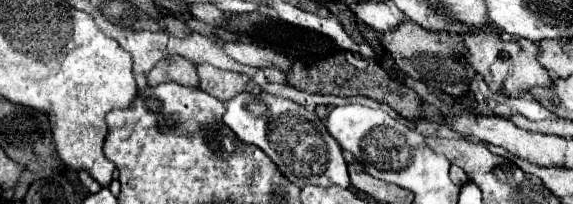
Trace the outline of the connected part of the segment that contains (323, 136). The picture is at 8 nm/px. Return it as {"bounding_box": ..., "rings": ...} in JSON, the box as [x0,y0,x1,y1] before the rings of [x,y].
{"bounding_box":[300,132,350,188],"rings":[[[320,132],[320,140],[328,144],[328,160],[324,160],[324,172],[320,172],[320,176],[300,176],[300,180],[304,180],[304,186],[316,184],[328,188],[336,184],[342,188],[350,188],[350,178],[348,178],[346,160],[342,156],[342,148],[328,132]]]}

